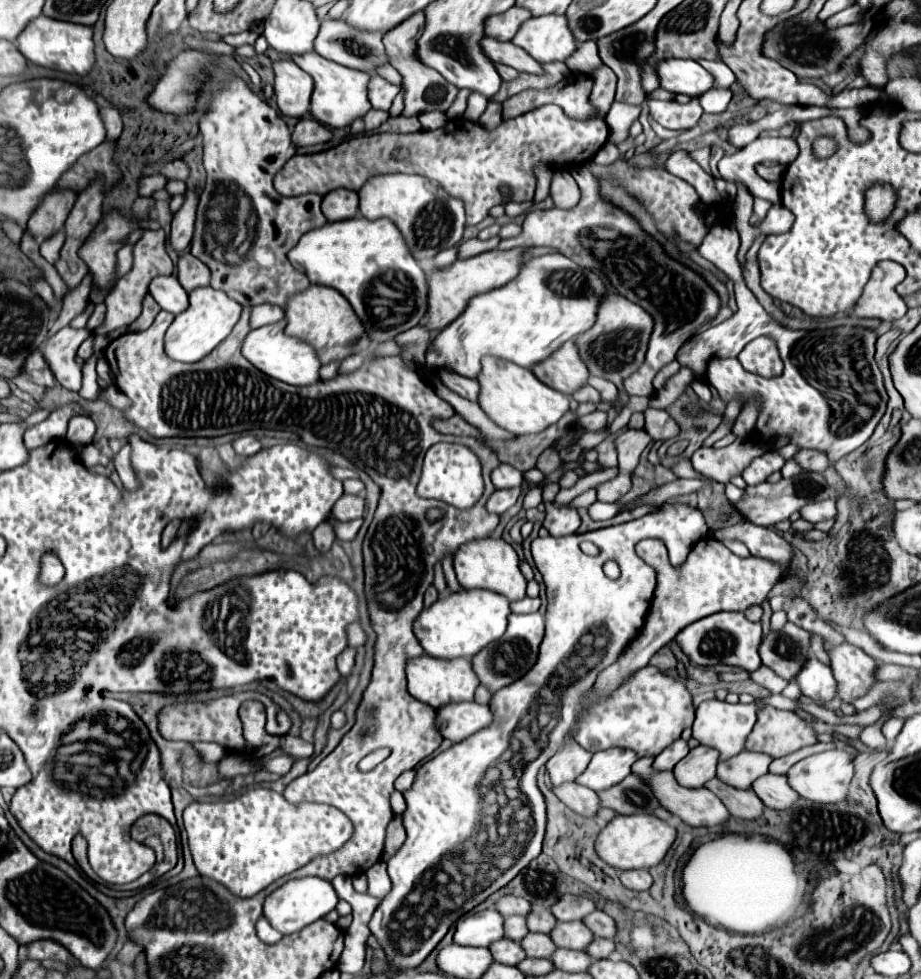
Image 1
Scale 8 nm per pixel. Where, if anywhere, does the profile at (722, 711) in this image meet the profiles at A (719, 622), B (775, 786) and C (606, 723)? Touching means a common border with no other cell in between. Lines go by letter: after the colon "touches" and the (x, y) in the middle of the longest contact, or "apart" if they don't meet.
A: apart
B: apart
C: touches (694, 717)

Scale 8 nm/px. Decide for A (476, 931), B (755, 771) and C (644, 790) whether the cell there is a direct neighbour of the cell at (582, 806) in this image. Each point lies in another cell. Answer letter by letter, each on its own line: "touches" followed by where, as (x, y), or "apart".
A: apart
B: apart
C: touches (600, 799)

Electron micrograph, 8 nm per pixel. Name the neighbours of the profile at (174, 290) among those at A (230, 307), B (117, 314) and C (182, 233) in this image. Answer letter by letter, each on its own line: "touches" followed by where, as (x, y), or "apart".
A: touches (186, 308)
B: touches (155, 277)
C: apart

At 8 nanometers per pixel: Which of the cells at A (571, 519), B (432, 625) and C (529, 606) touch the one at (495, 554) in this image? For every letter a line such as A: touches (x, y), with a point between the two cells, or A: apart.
A: apart
B: touches (488, 590)
C: touches (519, 599)

